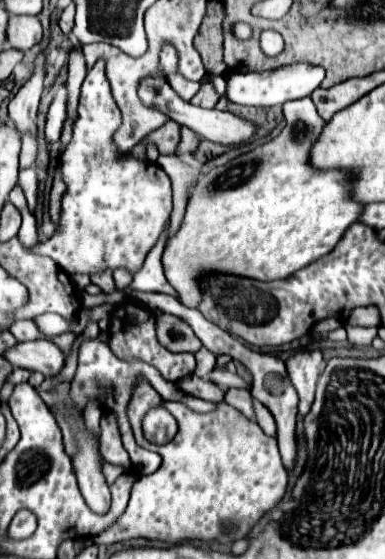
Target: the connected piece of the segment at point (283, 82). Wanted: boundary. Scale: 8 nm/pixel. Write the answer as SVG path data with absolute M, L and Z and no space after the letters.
M297 63L297 65L283 65L271 71L261 71L261 73L227 73L227 91L225 97L231 103L239 105L253 105L253 107L273 107L273 105L283 105L293 99L303 99L311 95L313 89L321 85L325 77L325 69L307 65L307 63Z

